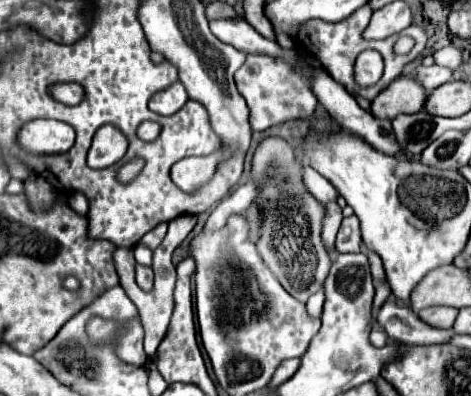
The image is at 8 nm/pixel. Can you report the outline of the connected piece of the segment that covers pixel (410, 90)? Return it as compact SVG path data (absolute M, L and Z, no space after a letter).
M413 77L395 79L381 95L371 101L371 113L377 119L395 119L401 113L417 113L423 109L427 91Z

